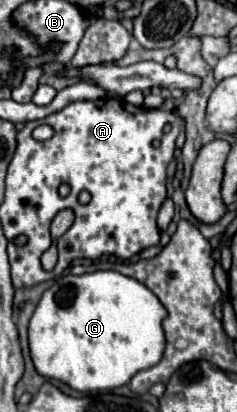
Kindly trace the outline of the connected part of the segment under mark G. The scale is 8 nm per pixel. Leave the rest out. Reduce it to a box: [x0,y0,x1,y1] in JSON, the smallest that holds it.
[29,271,167,393]

